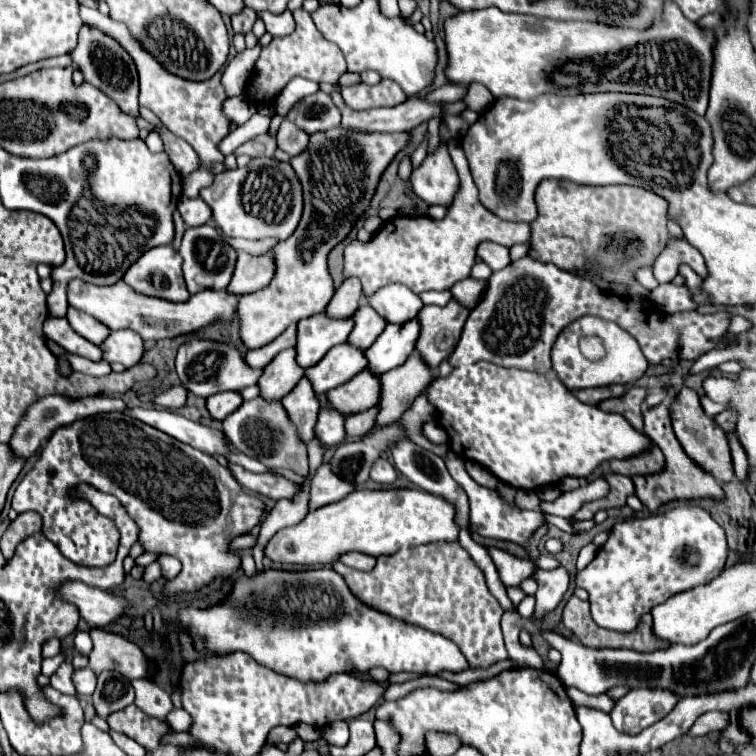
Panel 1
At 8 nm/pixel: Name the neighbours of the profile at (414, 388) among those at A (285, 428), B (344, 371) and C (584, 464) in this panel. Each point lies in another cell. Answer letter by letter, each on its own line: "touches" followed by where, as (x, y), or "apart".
A: apart
B: apart
C: touches (430, 384)

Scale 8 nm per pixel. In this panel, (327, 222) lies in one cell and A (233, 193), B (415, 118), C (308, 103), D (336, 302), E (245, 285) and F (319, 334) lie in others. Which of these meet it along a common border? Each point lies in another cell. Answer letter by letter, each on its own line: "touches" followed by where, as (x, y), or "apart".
A: touches (302, 200)
B: touches (371, 131)
C: touches (325, 130)
D: touches (330, 299)
E: touches (269, 282)
F: touches (309, 316)

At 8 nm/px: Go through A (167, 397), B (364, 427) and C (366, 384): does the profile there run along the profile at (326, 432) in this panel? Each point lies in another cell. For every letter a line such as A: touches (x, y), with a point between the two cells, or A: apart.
A: apart
B: touches (345, 428)
C: touches (338, 410)

